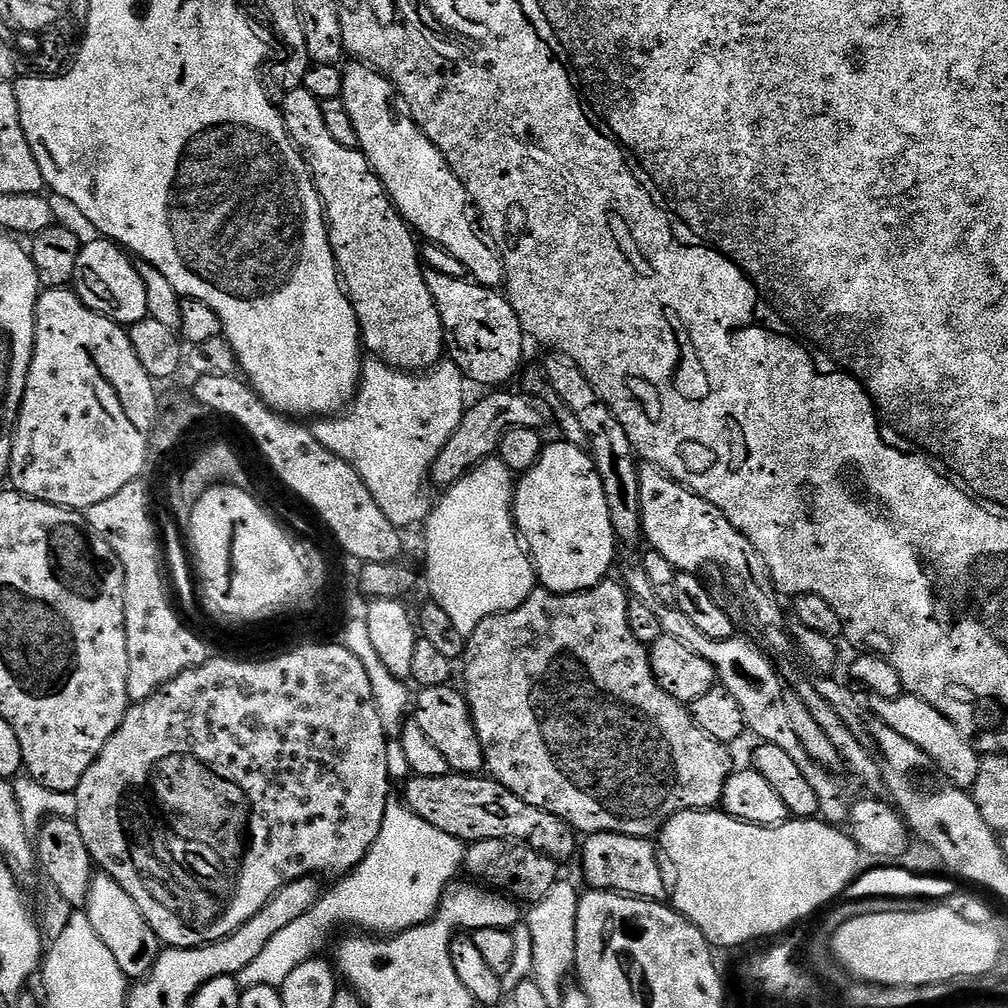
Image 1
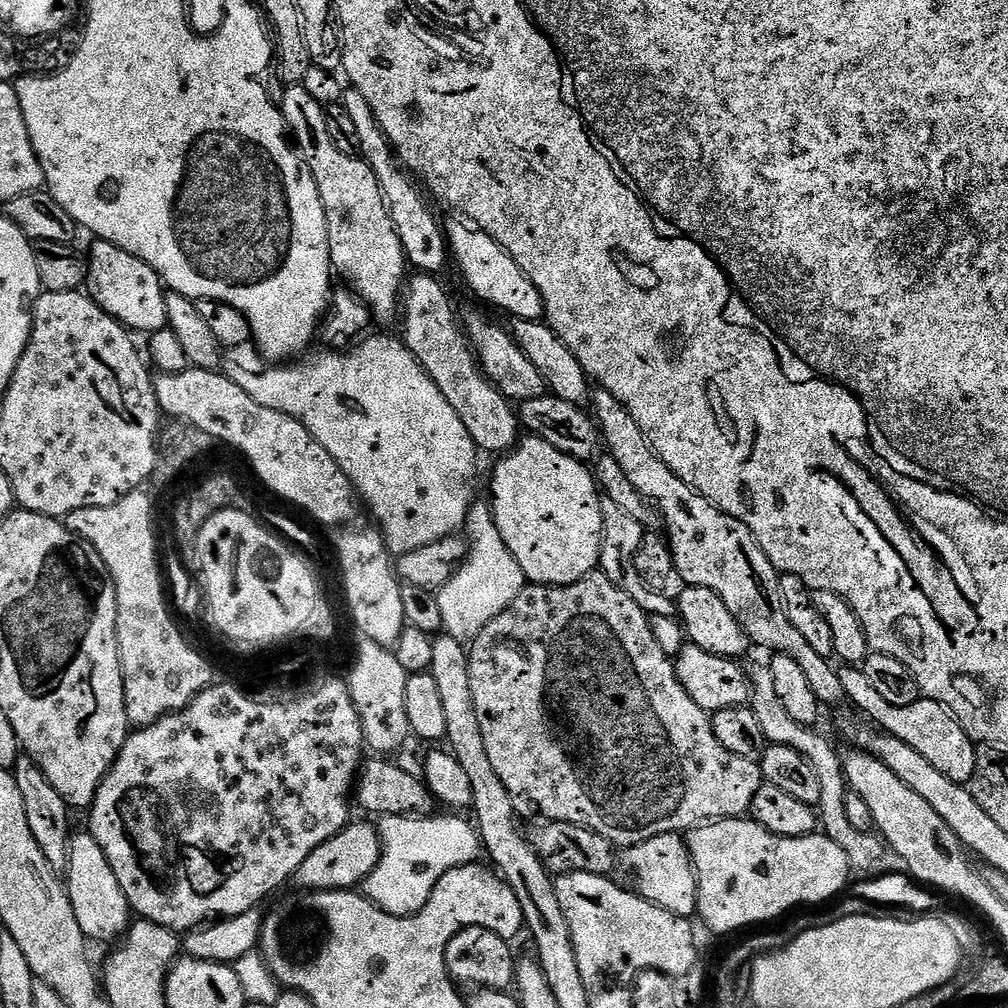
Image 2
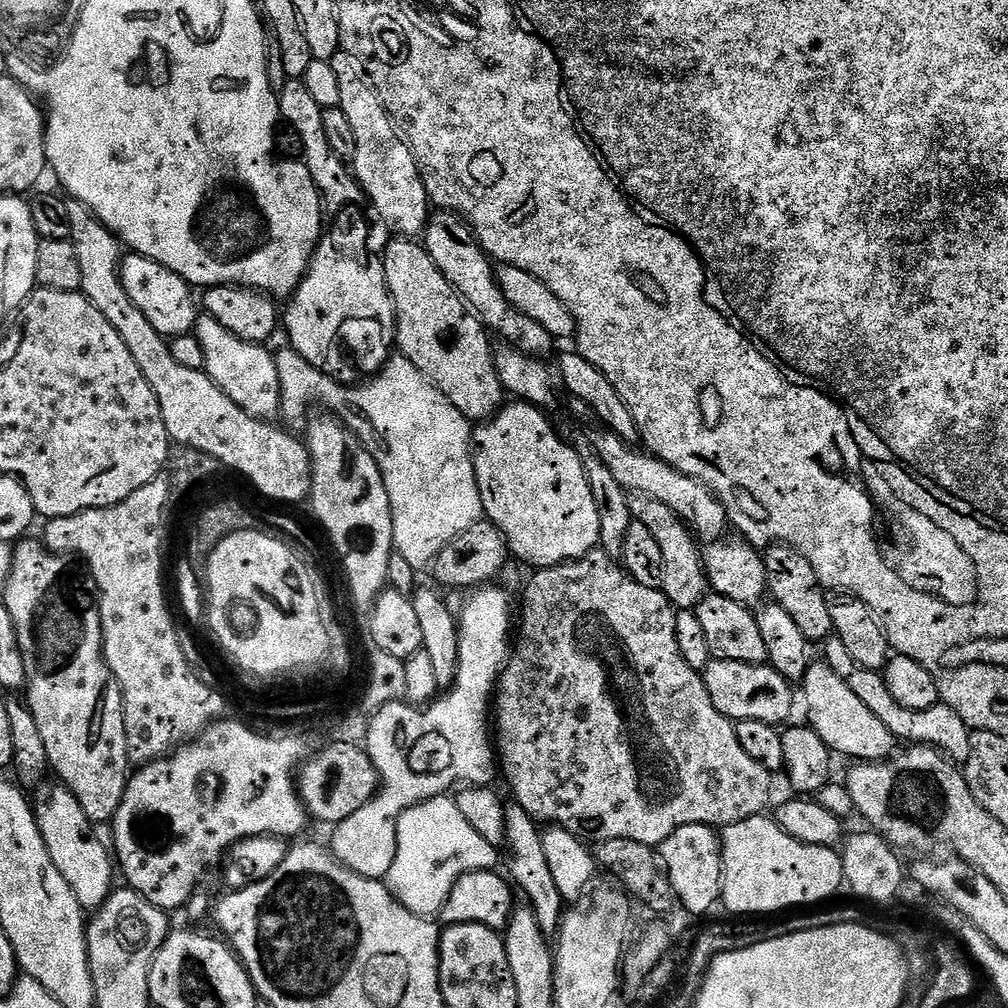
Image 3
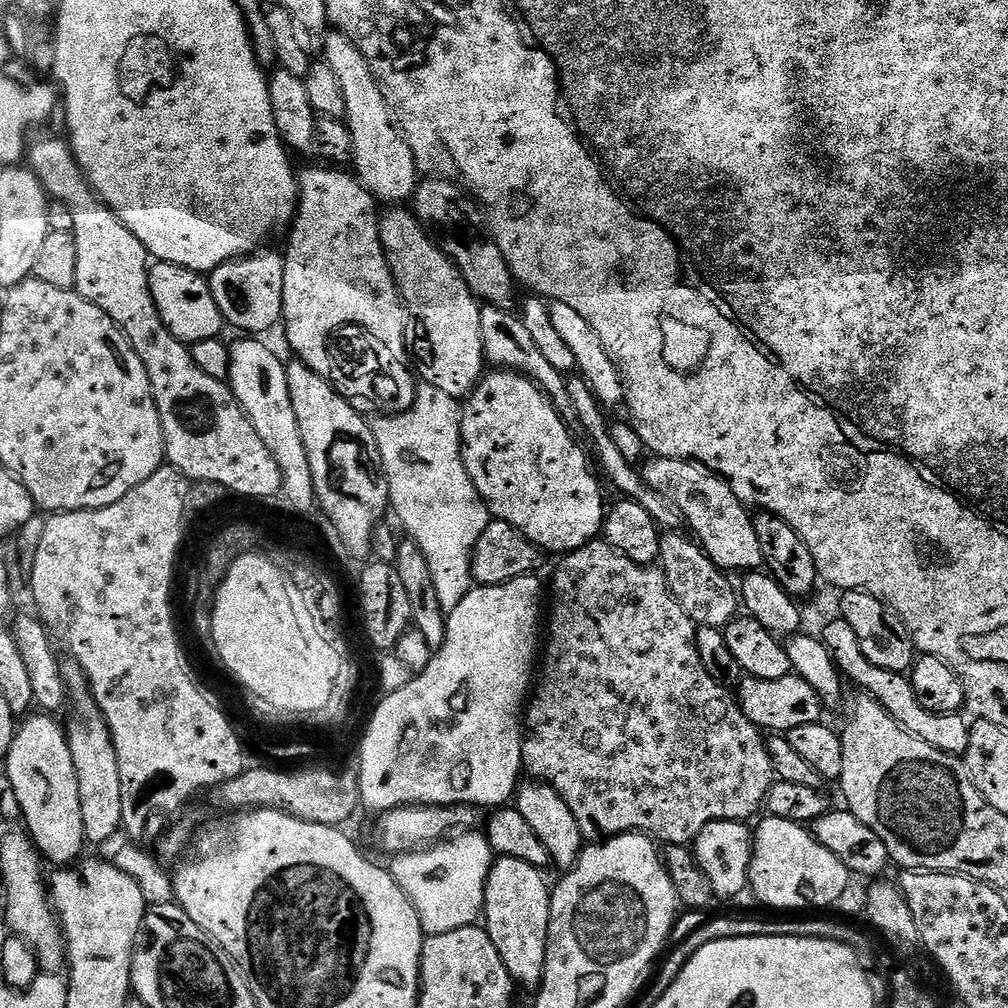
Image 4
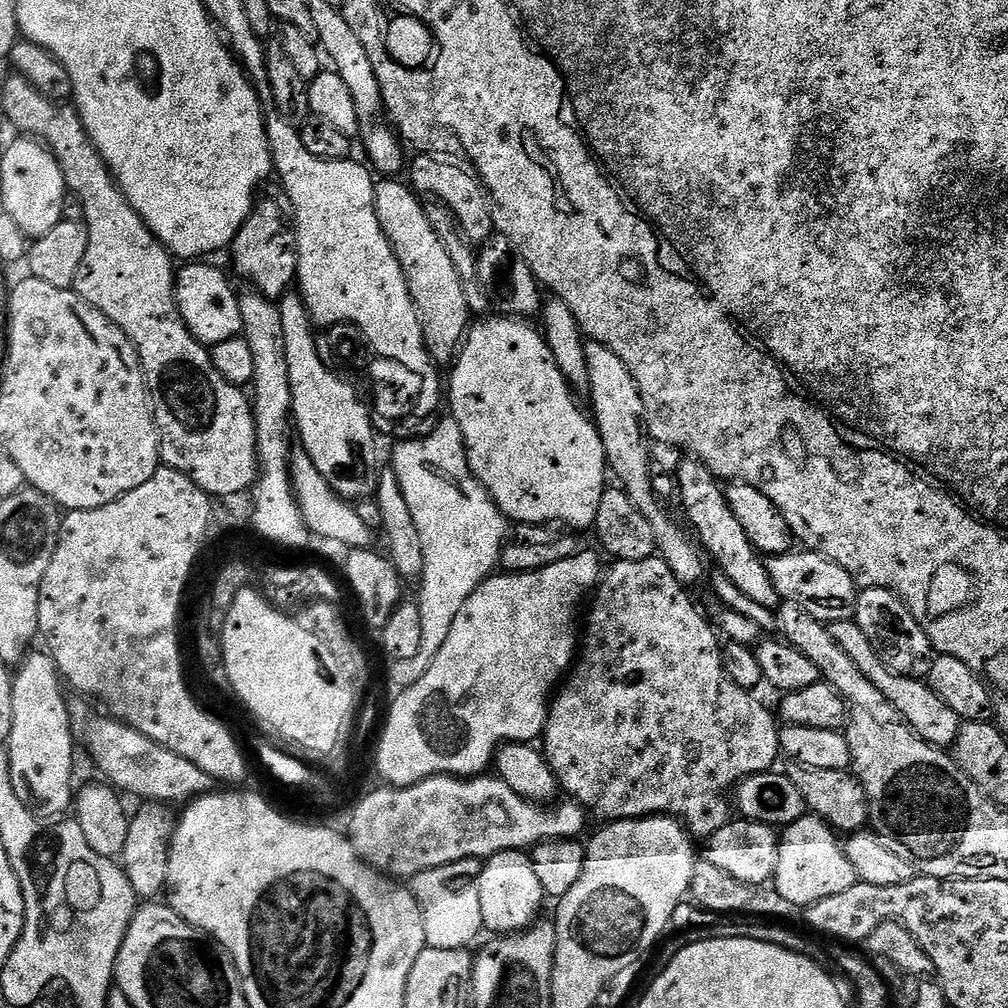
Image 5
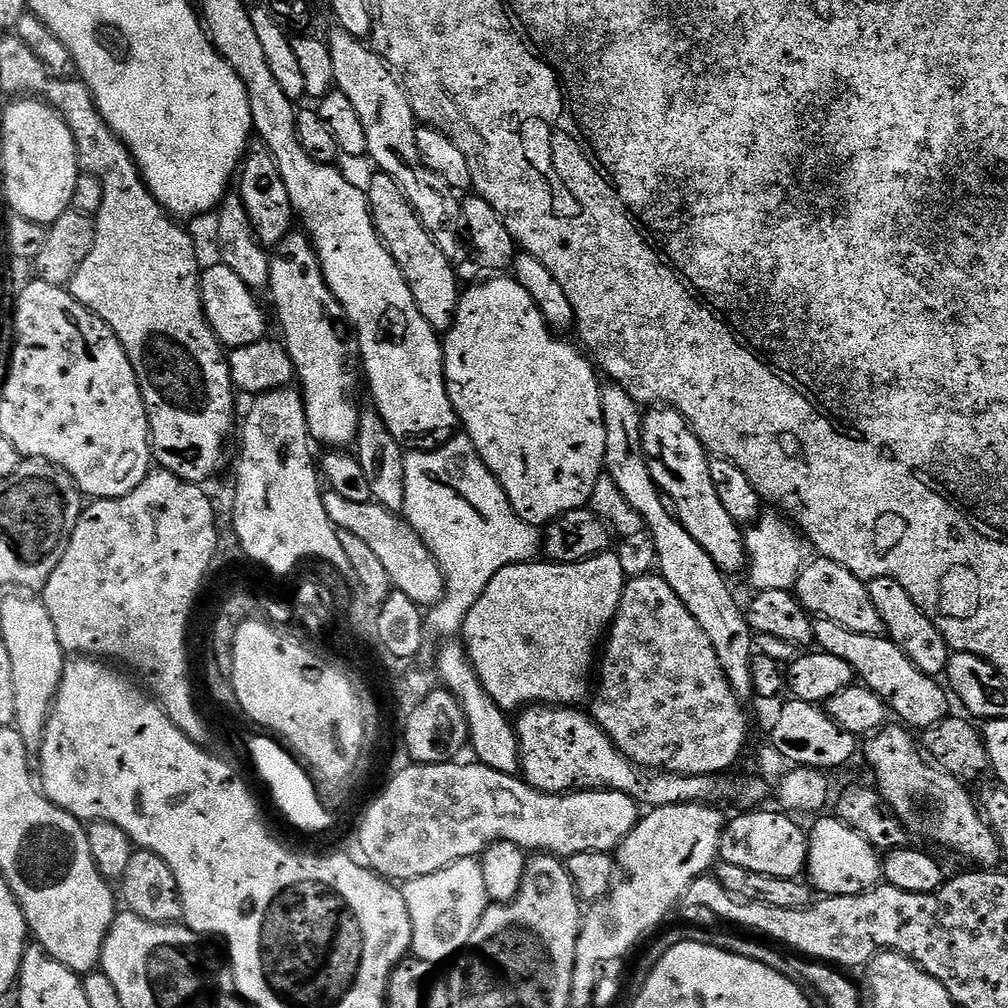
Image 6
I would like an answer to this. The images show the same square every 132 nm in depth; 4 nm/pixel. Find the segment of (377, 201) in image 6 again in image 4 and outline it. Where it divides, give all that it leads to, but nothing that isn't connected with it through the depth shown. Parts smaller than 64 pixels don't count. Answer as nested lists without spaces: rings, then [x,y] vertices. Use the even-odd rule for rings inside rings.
[[[385,207],[379,218],[380,241],[408,319],[404,343],[415,375],[423,383],[434,386],[434,390],[443,390],[450,398],[463,401],[471,396],[486,372],[481,301],[466,286],[456,263],[428,235],[428,229],[421,226],[411,207]]]

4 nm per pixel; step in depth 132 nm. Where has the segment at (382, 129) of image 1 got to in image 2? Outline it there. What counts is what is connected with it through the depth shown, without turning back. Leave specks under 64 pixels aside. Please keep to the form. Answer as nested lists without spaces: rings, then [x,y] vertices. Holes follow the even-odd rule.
[[[445,219],[442,227],[448,238],[451,259],[460,266],[469,290],[482,303],[489,304],[500,312],[509,312],[512,320],[540,320],[544,314],[542,294],[536,289],[534,282],[526,278],[520,264],[514,262],[508,250],[494,242],[494,238],[490,238],[488,232],[477,230],[463,219],[460,220]]]

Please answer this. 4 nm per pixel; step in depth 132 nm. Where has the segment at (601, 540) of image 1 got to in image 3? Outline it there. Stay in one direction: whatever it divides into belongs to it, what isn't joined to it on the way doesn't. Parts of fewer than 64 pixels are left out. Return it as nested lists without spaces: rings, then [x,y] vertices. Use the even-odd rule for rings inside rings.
[[[527,402],[505,403],[500,411],[491,420],[481,423],[472,434],[472,461],[474,462],[474,474],[478,478],[478,490],[482,494],[482,506],[487,519],[506,538],[509,553],[516,556],[524,564],[529,564],[529,569],[539,570],[553,568],[559,564],[571,564],[572,561],[582,558],[586,553],[593,551],[600,543],[600,531],[598,530],[598,506],[594,506],[594,495],[591,494],[590,482],[584,472],[584,464],[580,461],[576,449],[567,440],[564,441],[558,433],[552,429],[552,424],[547,420],[545,413],[540,408]]]

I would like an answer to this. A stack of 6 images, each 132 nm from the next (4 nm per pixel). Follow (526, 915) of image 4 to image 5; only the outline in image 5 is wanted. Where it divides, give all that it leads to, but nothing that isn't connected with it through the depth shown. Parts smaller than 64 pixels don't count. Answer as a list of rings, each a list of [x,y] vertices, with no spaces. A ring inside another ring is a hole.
[[[527,851],[499,852],[487,857],[480,869],[478,895],[482,901],[482,922],[492,934],[522,932],[537,923],[540,907],[546,901],[544,882],[533,857]]]

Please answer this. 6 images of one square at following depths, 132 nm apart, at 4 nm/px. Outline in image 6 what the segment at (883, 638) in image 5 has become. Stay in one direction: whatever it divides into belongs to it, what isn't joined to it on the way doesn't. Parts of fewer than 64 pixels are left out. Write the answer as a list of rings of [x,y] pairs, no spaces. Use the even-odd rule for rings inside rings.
[[[874,578],[867,581],[867,585],[870,602],[874,602],[874,607],[882,618],[888,639],[896,643],[898,650],[902,650],[902,654],[906,654],[906,658],[910,658],[910,662],[914,662],[914,666],[922,670],[922,674],[943,677],[948,665],[950,649],[946,638],[942,638],[938,626],[934,626],[934,622],[930,622],[926,614],[922,614],[914,598],[910,598],[910,594],[906,594],[906,590],[902,590],[902,586],[894,582],[894,578]]]

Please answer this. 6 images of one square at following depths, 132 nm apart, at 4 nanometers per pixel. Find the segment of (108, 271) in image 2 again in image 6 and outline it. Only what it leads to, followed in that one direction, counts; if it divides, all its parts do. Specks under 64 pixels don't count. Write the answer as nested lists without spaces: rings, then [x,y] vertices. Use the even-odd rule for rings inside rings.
[[[213,262],[209,268],[207,265],[200,274],[200,293],[204,316],[225,349],[250,346],[252,342],[263,340],[269,335],[270,316],[266,308],[264,313],[264,308],[260,305],[261,297],[250,286],[246,286],[246,282],[242,282],[242,278],[238,278],[230,266],[219,262]]]

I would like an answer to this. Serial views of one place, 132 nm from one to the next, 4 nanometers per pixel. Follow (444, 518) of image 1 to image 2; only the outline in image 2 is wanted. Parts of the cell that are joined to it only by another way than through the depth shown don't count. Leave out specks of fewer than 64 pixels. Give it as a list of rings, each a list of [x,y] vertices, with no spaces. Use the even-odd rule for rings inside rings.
[[[473,503],[468,511],[468,557],[452,575],[450,582],[446,582],[446,586],[435,593],[442,614],[443,631],[466,646],[471,645],[477,634],[495,616],[502,614],[502,610],[506,610],[506,606],[510,606],[510,602],[514,602],[514,598],[518,598],[518,594],[526,587],[522,566],[518,566],[514,554],[510,554],[506,542],[502,542],[502,534],[498,534],[496,524],[492,521],[491,507],[487,503],[480,503]]]

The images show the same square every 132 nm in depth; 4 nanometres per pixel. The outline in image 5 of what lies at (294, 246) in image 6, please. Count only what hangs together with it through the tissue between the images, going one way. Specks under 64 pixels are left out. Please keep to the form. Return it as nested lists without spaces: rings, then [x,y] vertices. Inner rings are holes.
[[[285,294],[280,297],[278,307],[282,314],[282,334],[286,338],[286,370],[290,370],[290,394],[292,395],[291,419],[294,428],[300,431],[299,443],[304,452],[310,454],[310,462],[326,478],[326,482],[338,495],[349,502],[359,502],[375,497],[378,478],[382,471],[380,456],[376,453],[376,432],[374,417],[369,405],[360,401],[360,396],[339,376],[331,364],[322,362],[318,354],[314,321],[308,314],[308,307],[299,294]]]

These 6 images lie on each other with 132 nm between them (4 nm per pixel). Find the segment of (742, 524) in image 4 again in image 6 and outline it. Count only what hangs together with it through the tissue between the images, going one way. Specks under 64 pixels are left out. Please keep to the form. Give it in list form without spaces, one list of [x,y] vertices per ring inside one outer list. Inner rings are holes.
[[[827,558],[819,559],[809,559],[800,571],[800,577],[796,579],[794,595],[800,605],[809,614],[815,614],[821,620],[838,622],[838,626],[846,626],[846,630],[854,634],[885,635],[882,618],[879,617],[874,602],[870,602],[867,583],[859,580],[846,566]]]

